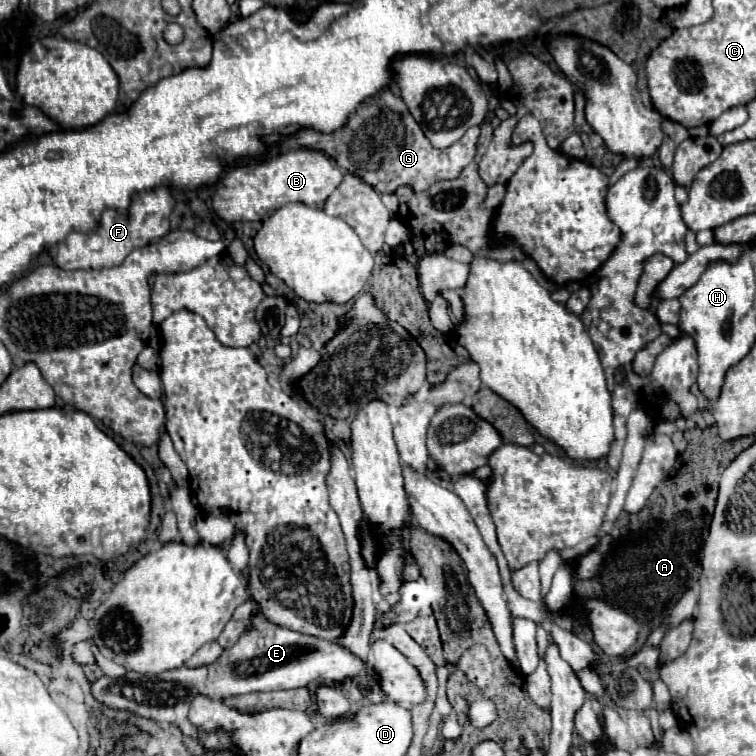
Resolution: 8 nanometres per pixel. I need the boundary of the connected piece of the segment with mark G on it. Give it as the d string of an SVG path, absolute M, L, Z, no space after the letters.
M380 90L378 94L366 98L364 104L350 114L348 122L334 132L326 134L314 128L302 128L290 136L270 134L270 136L264 136L262 140L266 146L276 146L280 142L284 144L298 142L304 148L320 150L332 156L340 168L364 178L364 182L374 186L378 192L392 194L396 192L398 186L404 186L404 184L414 188L416 192L422 192L422 190L428 190L428 186L432 186L434 182L458 178L460 172L476 156L478 134L480 134L480 128L470 126L458 142L454 142L444 150L436 150L430 146L428 138L412 118L404 100L392 94L392 90Z

